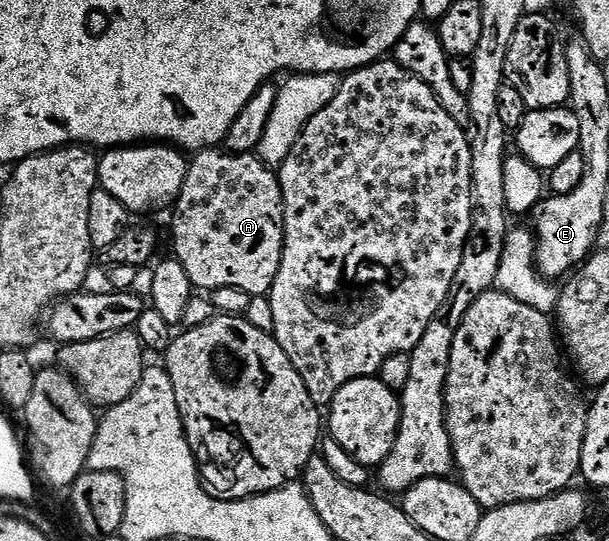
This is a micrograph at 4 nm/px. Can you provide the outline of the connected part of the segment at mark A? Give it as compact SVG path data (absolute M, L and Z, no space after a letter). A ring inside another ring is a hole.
M205 149L193 154L174 210L174 257L182 269L186 269L186 277L190 277L193 288L211 293L229 287L242 289L251 296L271 292L284 252L284 202L279 174L263 163L259 154L234 155L224 149Z

